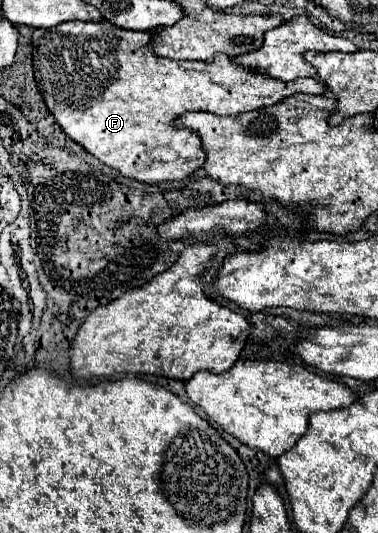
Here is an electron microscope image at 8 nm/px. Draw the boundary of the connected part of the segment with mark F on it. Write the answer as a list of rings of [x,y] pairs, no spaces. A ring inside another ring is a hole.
[[[64,22],[54,28],[36,28],[32,32],[32,62],[34,62],[34,80],[42,92],[42,98],[56,118],[58,126],[66,136],[78,142],[84,150],[96,156],[110,168],[116,168],[122,176],[156,184],[186,180],[194,170],[198,170],[206,154],[200,146],[200,138],[194,132],[176,128],[174,120],[190,110],[204,110],[212,114],[240,114],[248,110],[258,110],[272,106],[282,98],[288,98],[296,92],[304,94],[324,94],[324,84],[314,78],[302,78],[294,82],[274,80],[270,76],[248,72],[230,62],[228,56],[216,56],[212,64],[206,62],[176,62],[168,58],[156,58],[142,52],[142,46],[150,40],[148,32],[124,30],[110,22]],[[96,88],[102,88],[102,94],[96,96]]]

